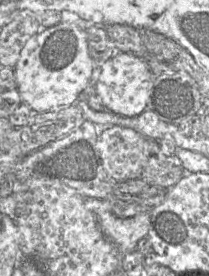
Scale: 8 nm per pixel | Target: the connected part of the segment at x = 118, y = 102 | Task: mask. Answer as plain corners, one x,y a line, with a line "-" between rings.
116,51
99,68
100,75
95,84
95,90
109,111
121,116
133,117
147,109
153,85
153,75
144,59
129,52

